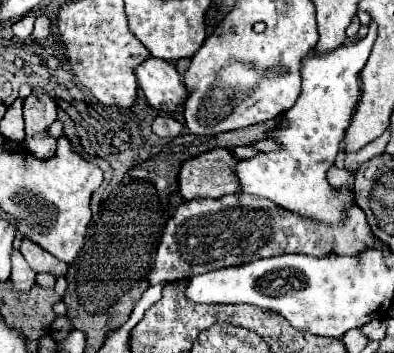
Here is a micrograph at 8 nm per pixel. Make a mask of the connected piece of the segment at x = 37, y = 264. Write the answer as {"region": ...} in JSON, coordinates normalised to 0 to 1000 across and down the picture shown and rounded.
{"region":[[[61,674],[56,680],[56,703],[71,703],[71,748],[76,748],[76,759],[86,771],[122,771],[122,776],[142,776],[142,782],[162,782],[168,776],[173,754],[162,742],[147,742],[132,720],[107,708],[81,680]]]}

